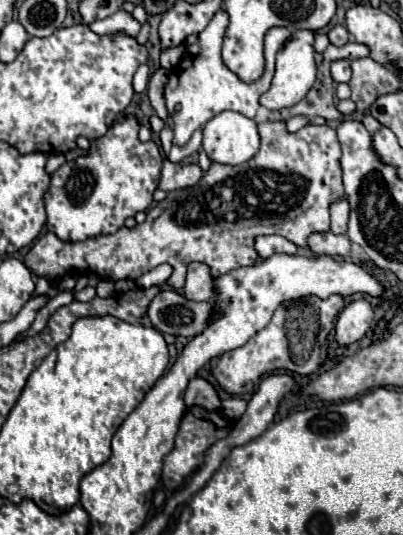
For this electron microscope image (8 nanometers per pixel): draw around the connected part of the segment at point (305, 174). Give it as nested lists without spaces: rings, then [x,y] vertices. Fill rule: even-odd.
[[[264,121],[258,125],[260,135],[260,149],[258,153],[240,165],[220,165],[212,163],[210,169],[202,175],[202,179],[194,187],[170,191],[164,201],[156,203],[152,209],[146,211],[146,221],[134,225],[132,229],[120,227],[112,235],[98,235],[90,237],[86,241],[60,241],[54,233],[46,233],[24,257],[24,265],[36,275],[46,277],[48,281],[60,279],[68,271],[88,271],[98,275],[100,279],[108,281],[120,281],[120,279],[132,279],[136,281],[146,271],[168,263],[174,271],[166,285],[176,289],[178,293],[184,287],[184,273],[188,263],[192,263],[192,253],[188,253],[188,245],[192,241],[204,241],[204,237],[210,237],[210,229],[248,229],[258,235],[276,235],[276,229],[280,229],[280,235],[296,243],[298,247],[306,247],[306,239],[312,233],[320,233],[320,223],[330,223],[330,213],[324,213],[324,209],[330,209],[330,203],[340,199],[344,195],[342,177],[340,177],[340,145],[336,141],[336,131],[328,125],[312,125],[298,129],[296,133],[290,133],[286,129],[284,121]]]

